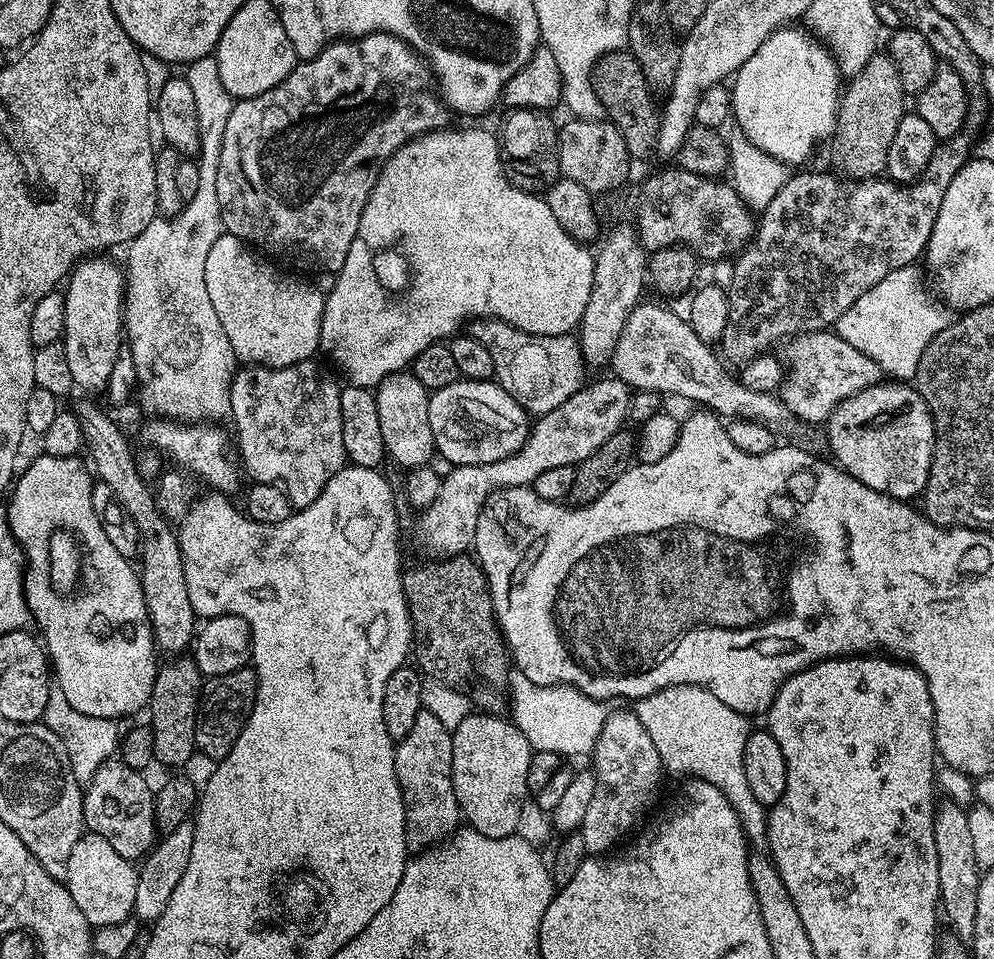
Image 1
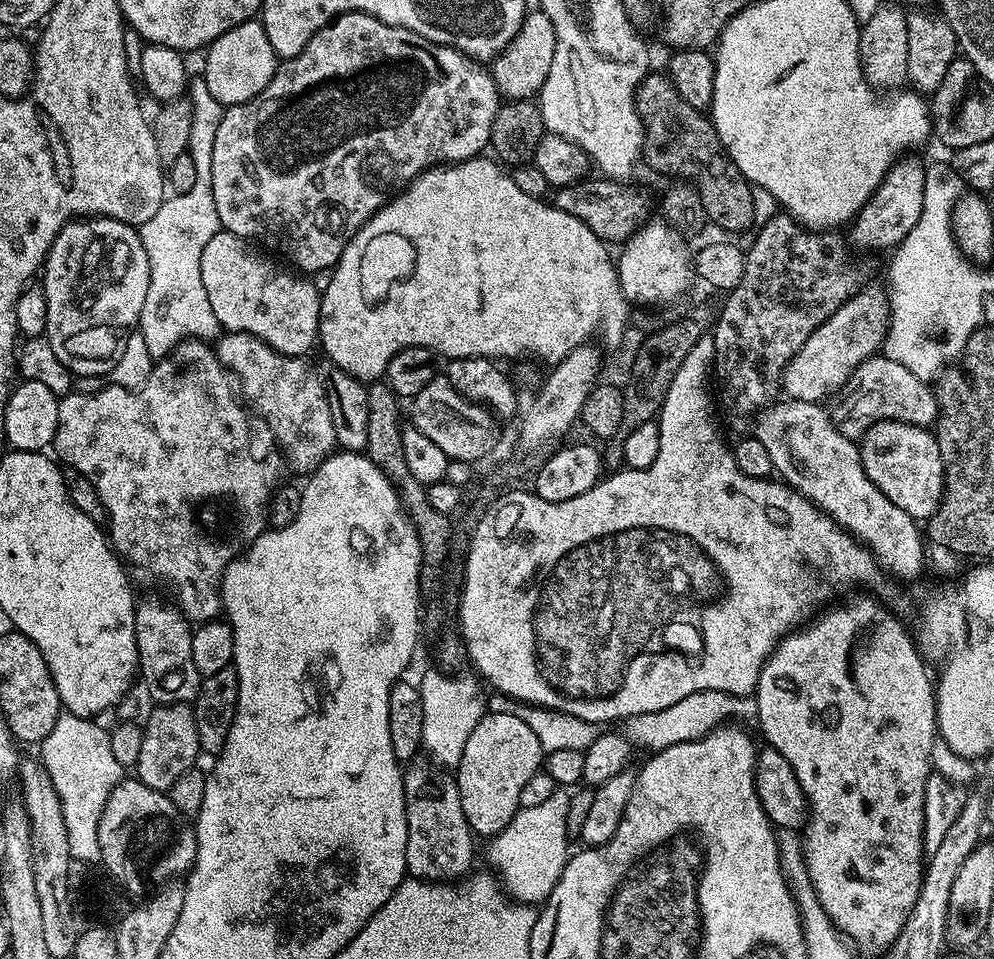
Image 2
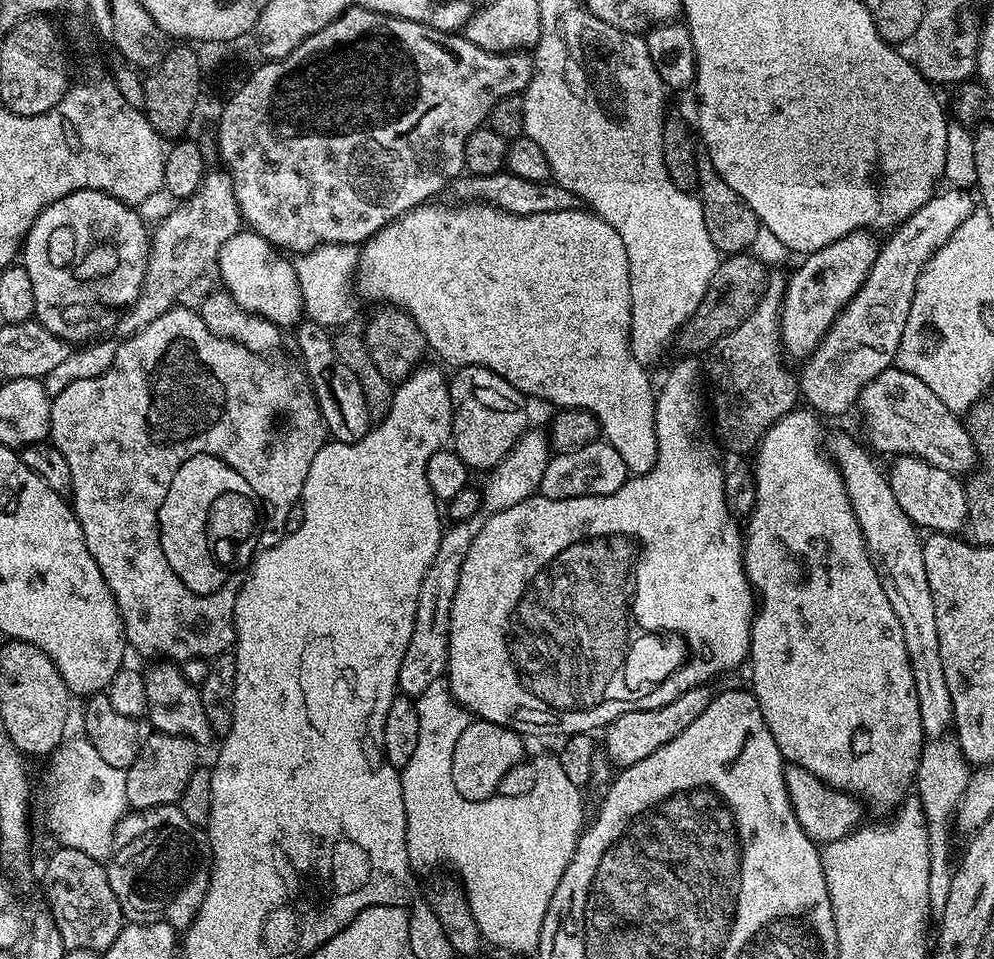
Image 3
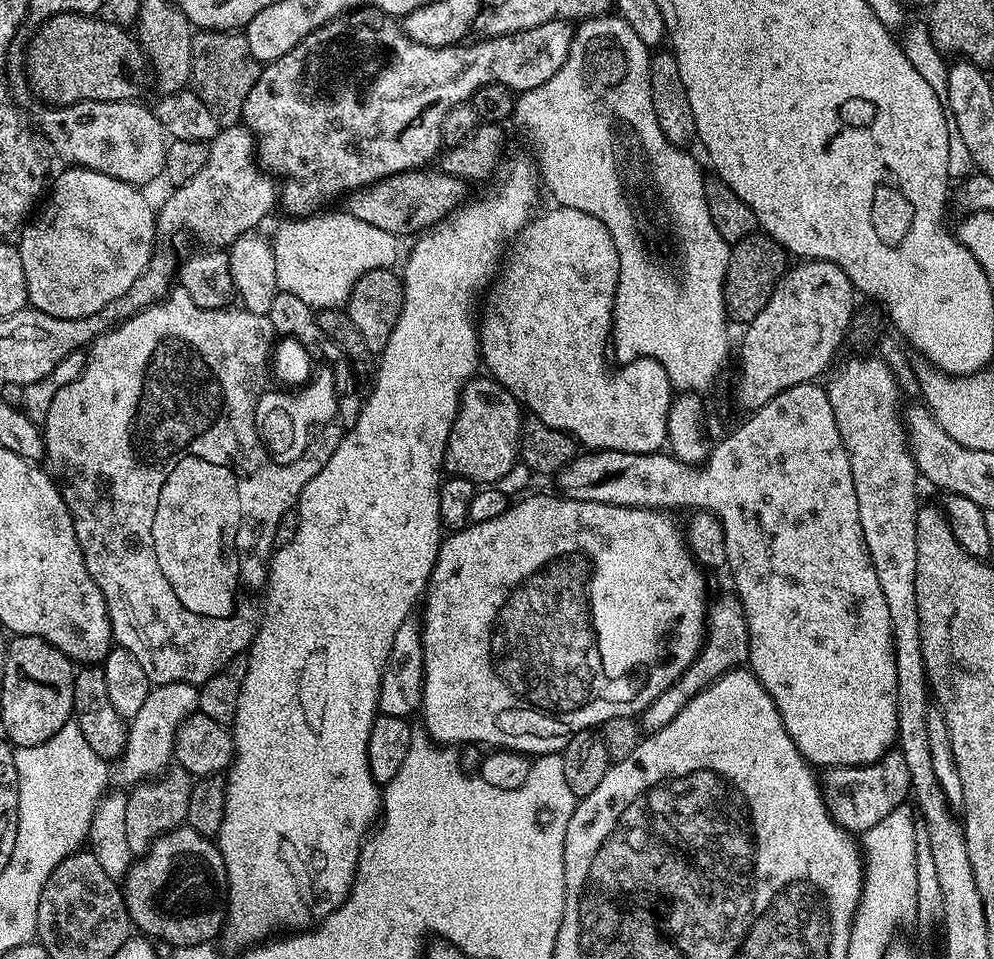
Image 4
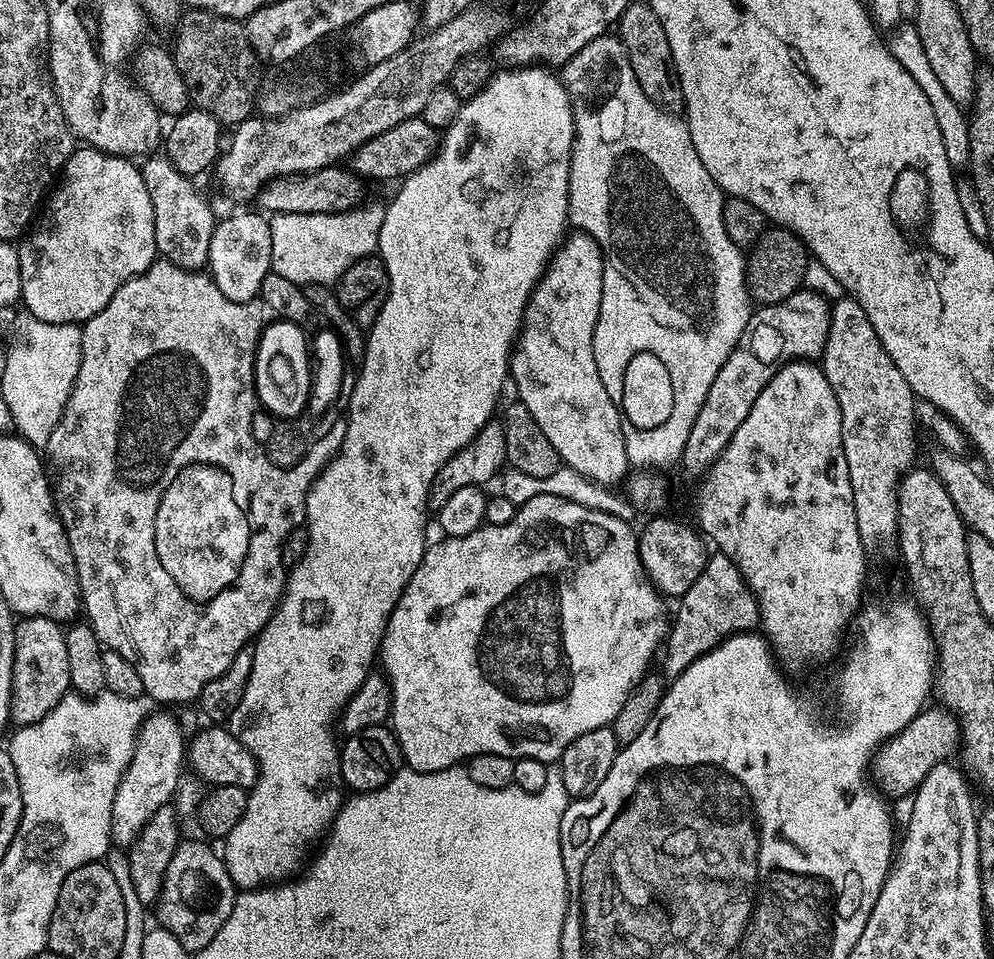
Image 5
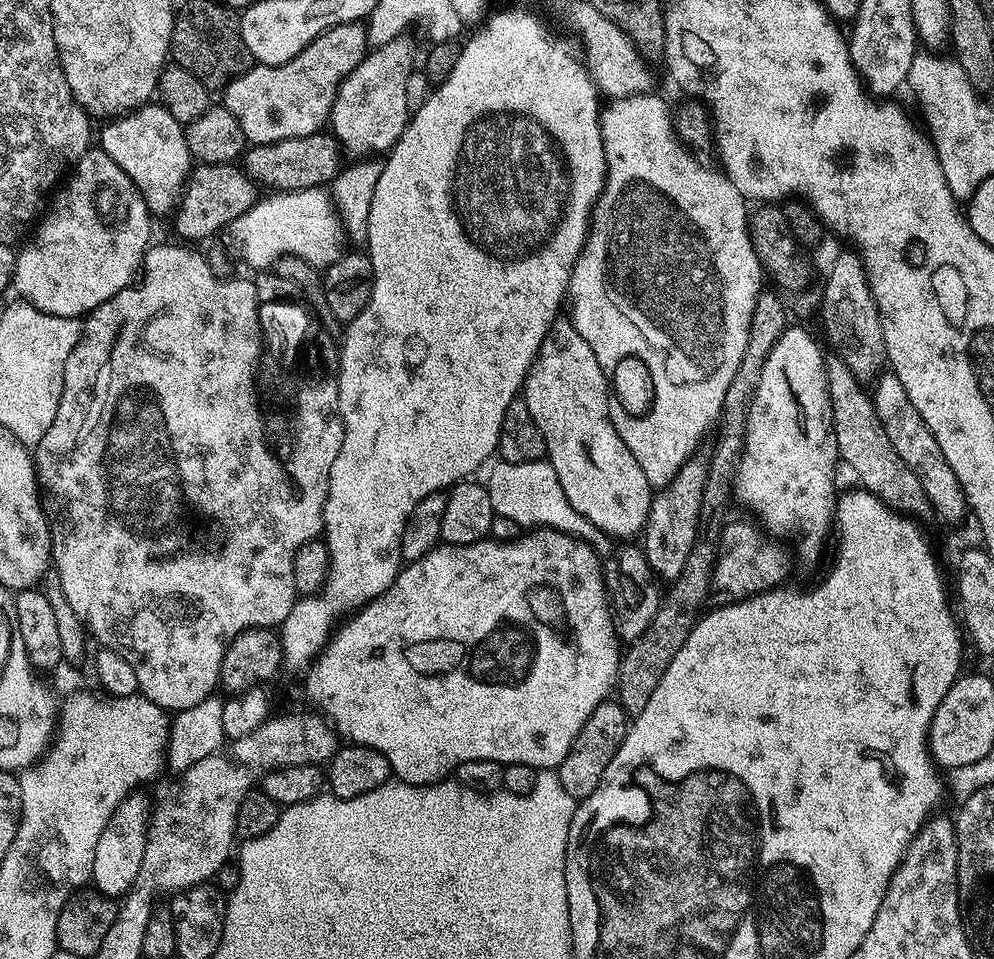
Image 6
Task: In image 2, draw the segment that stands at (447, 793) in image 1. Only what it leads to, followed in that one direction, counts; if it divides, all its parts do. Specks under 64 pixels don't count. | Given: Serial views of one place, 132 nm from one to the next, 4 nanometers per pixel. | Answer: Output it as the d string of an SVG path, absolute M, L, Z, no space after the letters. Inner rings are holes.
M428 768L404 772L406 802L407 875L429 882L456 882L473 871L472 840L474 833L462 810L459 788L451 775L436 776Z

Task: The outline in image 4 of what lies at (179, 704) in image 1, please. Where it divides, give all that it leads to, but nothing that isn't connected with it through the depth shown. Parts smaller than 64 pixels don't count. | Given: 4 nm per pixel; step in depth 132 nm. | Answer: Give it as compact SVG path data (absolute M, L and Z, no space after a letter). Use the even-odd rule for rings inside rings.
M172 766L163 774L145 780L127 793L126 835L133 854L143 854L160 836L173 832L187 821L190 810L190 790L194 777L179 766Z

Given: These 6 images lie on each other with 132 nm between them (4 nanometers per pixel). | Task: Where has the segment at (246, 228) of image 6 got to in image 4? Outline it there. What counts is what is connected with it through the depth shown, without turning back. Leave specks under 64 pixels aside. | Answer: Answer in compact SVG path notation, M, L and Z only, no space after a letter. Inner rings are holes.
M346 210L328 211L285 219L286 222L277 230L276 237L272 236L270 240L279 291L295 294L314 310L343 309L362 274L379 268L392 268L396 260L397 237L391 236L386 230L378 230L378 226L370 226L370 222L362 222L362 218L354 218Z

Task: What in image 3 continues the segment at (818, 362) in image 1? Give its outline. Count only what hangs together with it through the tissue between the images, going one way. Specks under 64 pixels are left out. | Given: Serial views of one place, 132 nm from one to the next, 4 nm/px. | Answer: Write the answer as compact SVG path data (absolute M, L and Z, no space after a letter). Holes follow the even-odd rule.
M887 368L870 381L860 392L858 412L859 408L868 427L868 440L880 452L917 456L930 466L953 474L967 473L968 463L977 459L965 421L950 411L922 378L914 378L914 374L901 368Z

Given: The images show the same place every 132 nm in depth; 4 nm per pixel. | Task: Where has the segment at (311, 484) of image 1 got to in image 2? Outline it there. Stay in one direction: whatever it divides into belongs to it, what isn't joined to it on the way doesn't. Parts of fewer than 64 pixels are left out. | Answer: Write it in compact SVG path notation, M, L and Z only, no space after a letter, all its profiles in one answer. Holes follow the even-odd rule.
M225 331L215 341L214 351L220 365L238 381L239 395L250 408L252 403L251 411L256 411L268 423L294 471L311 474L327 456L337 451L334 418L330 418L324 377L307 364L307 359L283 356L262 342L262 338L254 338L245 332Z

